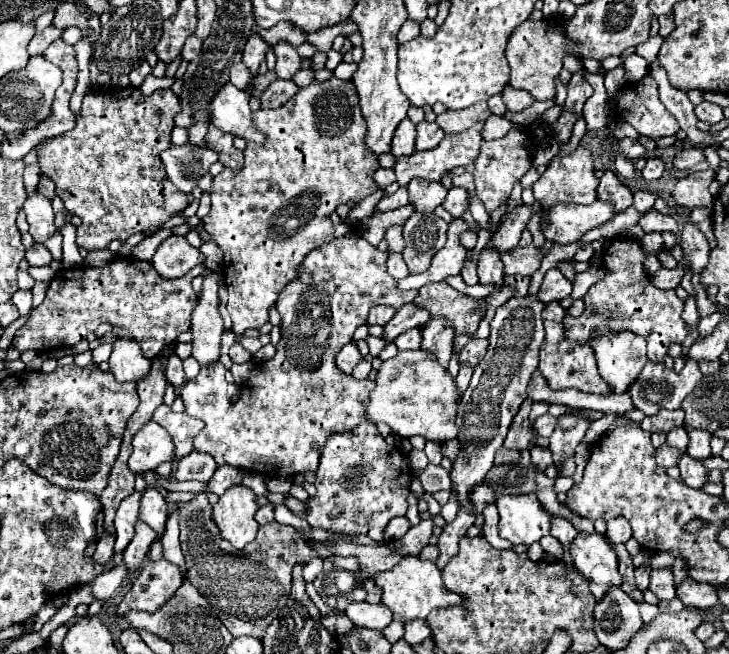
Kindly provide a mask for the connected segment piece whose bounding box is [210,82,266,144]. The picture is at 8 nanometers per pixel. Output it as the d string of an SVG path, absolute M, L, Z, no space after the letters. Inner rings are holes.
M234 84L222 86L210 102L210 122L222 132L234 134L244 140L254 140L262 144L266 138L262 132L256 132L252 124L252 112L248 106L248 94L238 90Z

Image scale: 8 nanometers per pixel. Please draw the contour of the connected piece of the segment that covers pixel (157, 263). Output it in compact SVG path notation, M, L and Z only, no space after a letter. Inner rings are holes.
M170 236L168 240L164 240L152 258L156 272L166 280L180 278L190 268L202 262L204 262L202 252L192 248L184 236Z

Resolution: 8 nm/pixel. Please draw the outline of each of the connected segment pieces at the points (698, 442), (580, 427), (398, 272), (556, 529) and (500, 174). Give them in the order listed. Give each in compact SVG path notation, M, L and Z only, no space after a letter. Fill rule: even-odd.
M686 428L688 436L690 436L690 442L688 442L688 454L696 460L706 460L712 456L710 452L710 432L706 430L692 430L692 428Z
M564 414L558 420L558 426L554 430L554 434L550 436L550 450L554 454L554 466L560 468L564 460L574 456L574 448L580 444L580 440L584 438L584 432L588 430L590 422Z
M390 252L390 258L388 258L388 274L394 276L396 280L402 280L408 276L408 268L406 268L406 262L400 254L396 252Z
M552 516L552 530L550 530L550 536L558 538L558 542L562 544L562 564L566 566L572 566L572 558L570 558L570 542L574 540L574 536L578 536L578 532L574 530L574 526L564 520L564 518L558 518L558 516Z
M514 124L510 134L506 134L504 138L490 140L490 142L482 144L480 156L478 156L476 164L474 164L476 166L474 178L476 178L476 194L484 202L488 212L496 210L504 200L508 200L514 184L530 170L532 154L526 150L528 140L530 140L530 132L524 132L522 126Z

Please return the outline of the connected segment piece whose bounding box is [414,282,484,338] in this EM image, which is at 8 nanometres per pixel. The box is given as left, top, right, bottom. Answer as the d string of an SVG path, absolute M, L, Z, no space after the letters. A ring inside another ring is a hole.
M446 282L424 286L414 298L414 304L422 310L428 310L430 318L446 318L454 328L456 336L466 334L472 338L484 316L476 298L460 294Z

